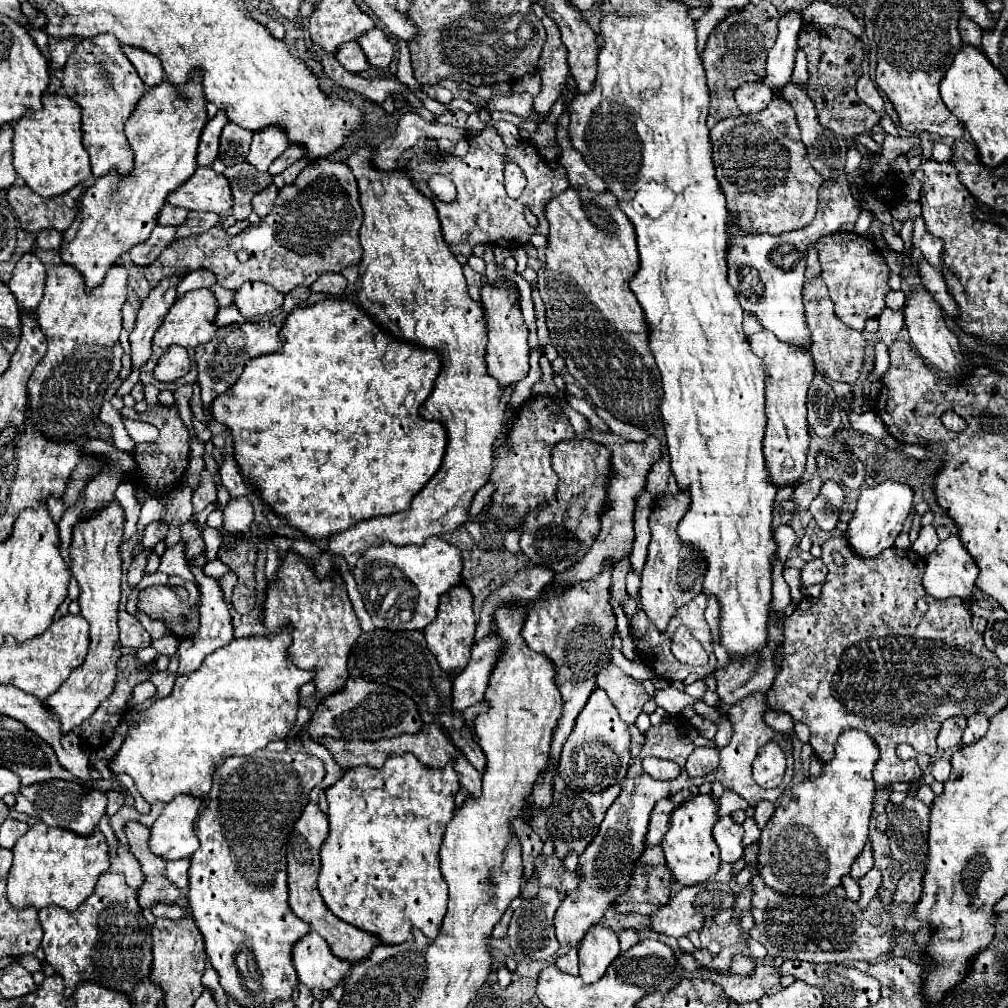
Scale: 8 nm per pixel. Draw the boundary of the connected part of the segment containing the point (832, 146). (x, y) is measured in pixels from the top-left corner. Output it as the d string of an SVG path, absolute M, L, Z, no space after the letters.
M786 84L782 88L780 100L788 100L788 104L794 108L796 118L798 118L798 126L802 130L802 142L808 148L808 158L810 164L820 172L820 176L824 180L836 180L840 176L840 172L844 170L844 160L846 160L846 152L848 152L848 142L842 136L836 136L836 132L824 128L816 116L816 106L812 104L812 98L808 96L808 86L806 84Z

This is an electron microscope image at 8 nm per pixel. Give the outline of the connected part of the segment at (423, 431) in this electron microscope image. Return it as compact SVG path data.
M328 298L328 300L316 302L312 306L304 306L304 308L294 310L284 320L280 340L284 344L280 352L268 354L268 356L256 356L256 360L248 360L240 380L228 392L230 396L228 398L218 396L212 402L214 420L226 424L232 432L234 458L236 458L244 478L260 492L260 496L270 504L270 508L274 512L278 512L280 516L286 516L290 526L296 526L312 540L330 538L330 536L344 532L344 530L348 530L348 528L352 528L358 522L368 520L368 518L404 512L410 506L410 500L436 474L436 470L442 464L444 452L446 452L446 440L448 440L446 428L436 420L424 420L420 416L420 406L430 396L430 392L434 388L434 380L440 372L440 362L442 362L440 352L430 350L430 348L422 348L418 344L412 344L412 342L406 342L406 340L400 340L400 338L388 334L380 324L374 322L372 316L368 316L364 312L364 308L360 308L358 304L352 304L346 300L334 300L334 298Z

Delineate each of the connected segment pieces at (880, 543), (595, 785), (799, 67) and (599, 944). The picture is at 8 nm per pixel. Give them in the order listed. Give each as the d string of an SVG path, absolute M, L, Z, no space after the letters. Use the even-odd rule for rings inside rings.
M886 480L884 484L878 484L876 488L864 488L858 498L858 512L854 512L846 532L846 538L850 546L854 548L854 552L864 558L872 558L880 554L884 548L890 548L896 536L902 532L904 520L914 508L912 502L914 502L914 490L908 484Z
M596 688L588 698L586 706L582 708L572 734L568 736L562 756L558 774L566 782L570 790L588 790L588 792L602 792L612 784L618 784L630 766L630 732L628 724L618 716L612 700L608 698L606 690Z
M798 48L796 52L796 66L794 66L794 74L792 74L792 82L806 82L808 80L808 72L806 72L806 56L802 52L802 48Z
M592 926L578 948L580 978L584 984L598 982L618 954L620 944L616 932L606 926Z

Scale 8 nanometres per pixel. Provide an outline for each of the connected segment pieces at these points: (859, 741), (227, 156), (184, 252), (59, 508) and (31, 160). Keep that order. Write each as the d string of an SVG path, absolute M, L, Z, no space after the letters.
M848 730L836 742L834 760L824 764L822 774L816 780L804 780L802 784L794 784L784 792L776 812L762 828L760 836L758 868L768 888L792 896L824 896L842 884L842 876L850 872L850 866L860 856L864 844L870 840L868 822L876 792L872 780L872 770L876 760L878 760L878 748L872 742L872 738L860 730Z
M228 122L220 134L220 158L226 166L240 164L246 160L250 150L252 132L246 128L240 128L238 124Z
M320 158L278 192L272 212L258 224L250 224L238 236L230 236L224 228L214 226L200 236L174 240L156 262L146 266L146 278L150 286L156 286L168 274L208 268L224 288L236 290L248 280L260 280L286 294L294 286L312 286L324 272L342 272L348 266L360 264L360 226L362 206L354 174L344 162Z
M50 496L50 500L48 500L48 510L50 510L50 514L52 514L54 520L60 520L62 514L64 514L64 510L66 510L62 498L54 498L54 496Z
M44 94L42 112L28 112L24 120L14 124L14 168L26 180L26 184L40 196L60 196L80 182L86 182L90 174L88 152L82 146L80 130L80 106L68 96Z

